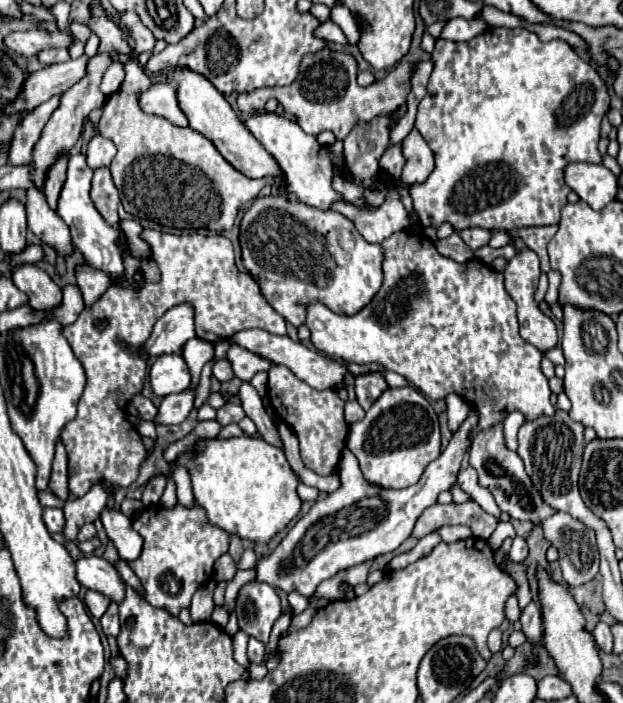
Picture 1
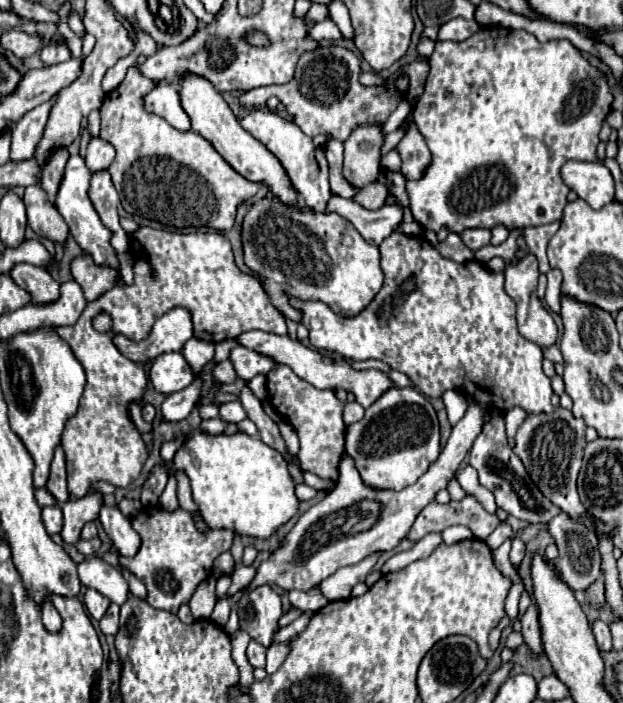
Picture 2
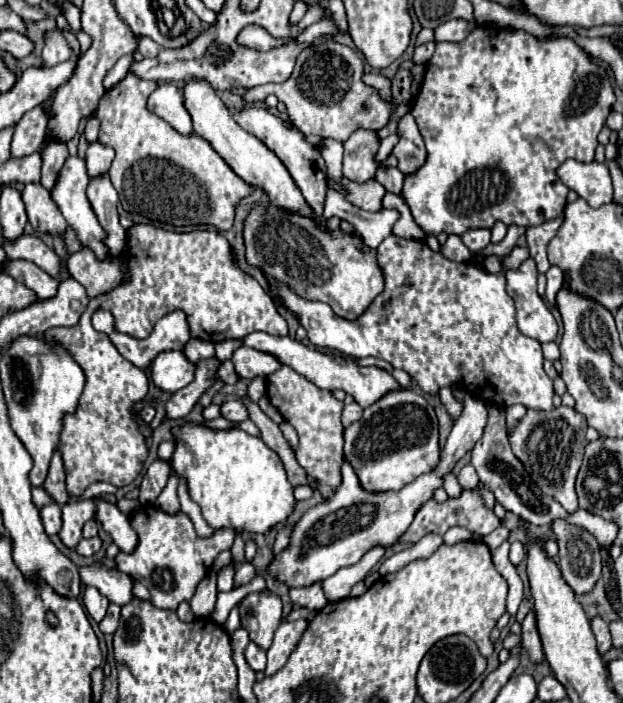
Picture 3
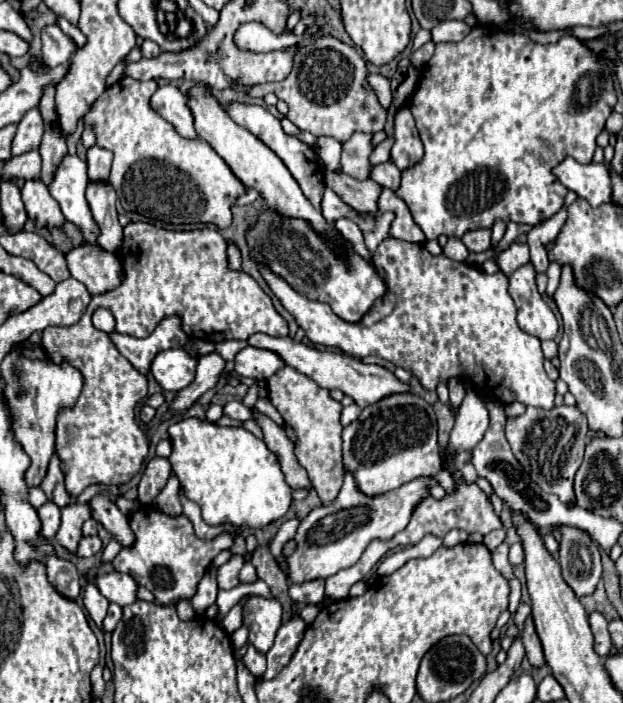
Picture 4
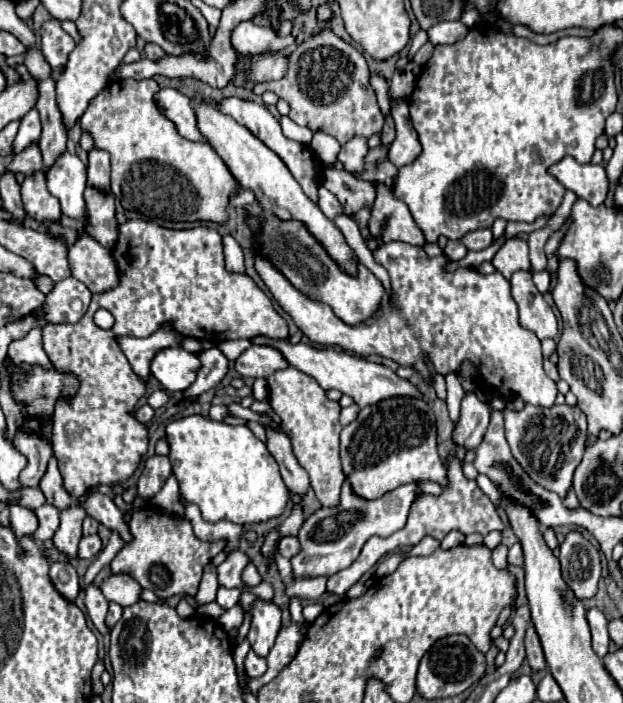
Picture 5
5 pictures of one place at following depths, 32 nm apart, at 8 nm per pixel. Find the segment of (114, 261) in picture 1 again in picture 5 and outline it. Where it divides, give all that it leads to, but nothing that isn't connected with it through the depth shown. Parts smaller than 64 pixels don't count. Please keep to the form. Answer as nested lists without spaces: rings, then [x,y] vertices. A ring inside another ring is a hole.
[[[64,154],[46,174],[48,190],[60,200],[62,212],[82,224],[88,224],[84,188],[86,188],[86,166],[76,154]]]

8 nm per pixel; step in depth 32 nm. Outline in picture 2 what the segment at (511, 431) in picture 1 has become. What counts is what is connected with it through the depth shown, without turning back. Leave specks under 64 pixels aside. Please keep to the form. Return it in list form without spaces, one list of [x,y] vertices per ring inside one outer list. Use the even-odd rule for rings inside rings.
[[[512,408],[512,412],[506,412],[506,416],[504,416],[504,422],[506,422],[506,436],[508,436],[510,448],[514,448],[514,436],[516,436],[518,426],[524,422],[524,418],[526,418],[526,412],[524,412],[522,408]]]

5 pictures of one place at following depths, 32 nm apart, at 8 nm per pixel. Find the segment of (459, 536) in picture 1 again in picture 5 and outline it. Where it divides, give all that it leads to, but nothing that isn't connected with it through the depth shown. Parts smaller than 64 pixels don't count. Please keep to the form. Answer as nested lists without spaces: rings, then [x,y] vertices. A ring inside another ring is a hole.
[[[452,530],[452,532],[442,540],[442,548],[444,548],[444,550],[454,548],[454,546],[462,544],[462,542],[464,542],[464,538],[466,538],[466,534],[462,534],[460,530]]]

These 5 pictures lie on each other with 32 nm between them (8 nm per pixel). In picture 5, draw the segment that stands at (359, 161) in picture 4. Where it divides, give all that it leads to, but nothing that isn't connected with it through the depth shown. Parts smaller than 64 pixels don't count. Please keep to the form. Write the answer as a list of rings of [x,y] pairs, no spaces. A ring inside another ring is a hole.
[[[354,136],[352,140],[348,140],[344,146],[342,146],[342,150],[340,150],[340,154],[338,154],[338,160],[344,164],[344,170],[346,172],[350,172],[350,174],[360,174],[360,172],[364,172],[364,168],[366,168],[366,162],[364,162],[364,158],[366,158],[366,154],[368,154],[368,138],[364,138],[364,136]]]

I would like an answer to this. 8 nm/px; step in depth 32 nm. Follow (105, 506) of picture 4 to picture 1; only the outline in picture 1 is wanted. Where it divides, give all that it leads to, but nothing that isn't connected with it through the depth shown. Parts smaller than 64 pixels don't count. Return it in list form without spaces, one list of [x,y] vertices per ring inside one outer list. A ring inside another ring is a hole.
[[[104,510],[102,512],[102,524],[106,528],[108,538],[114,542],[118,554],[126,562],[134,562],[142,554],[142,536],[132,528],[132,520],[126,518],[122,512],[116,510]]]

